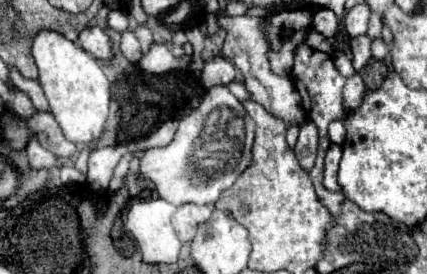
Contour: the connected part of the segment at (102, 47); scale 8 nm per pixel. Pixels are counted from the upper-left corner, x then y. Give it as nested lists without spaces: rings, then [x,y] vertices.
[[[87,27],[79,39],[77,39],[77,45],[81,49],[85,49],[87,53],[91,53],[93,57],[101,59],[101,61],[111,61],[115,57],[113,53],[113,41],[111,37],[99,29],[99,27]]]

